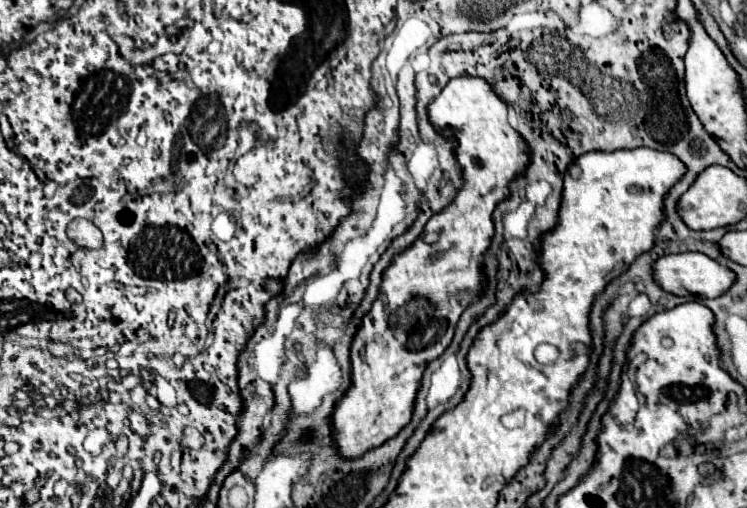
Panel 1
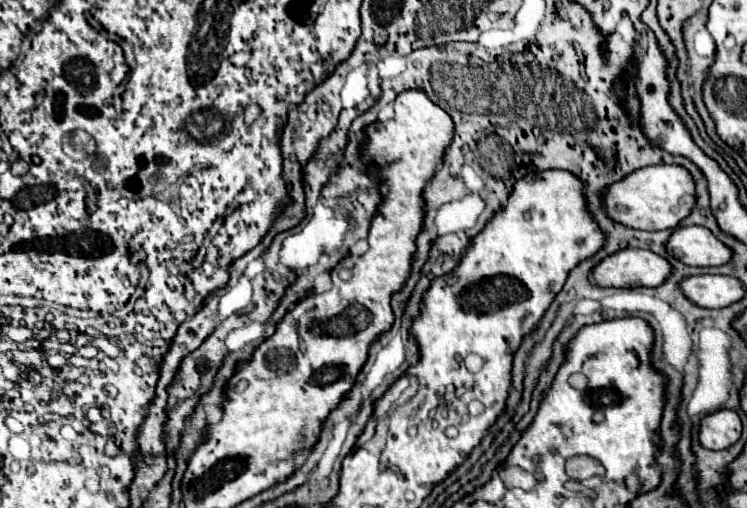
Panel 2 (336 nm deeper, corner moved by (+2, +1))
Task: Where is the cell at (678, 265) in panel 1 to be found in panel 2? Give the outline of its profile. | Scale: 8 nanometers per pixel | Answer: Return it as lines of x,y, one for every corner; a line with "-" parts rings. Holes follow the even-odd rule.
621,249
591,269
599,287
657,287
669,277
667,259
645,249

